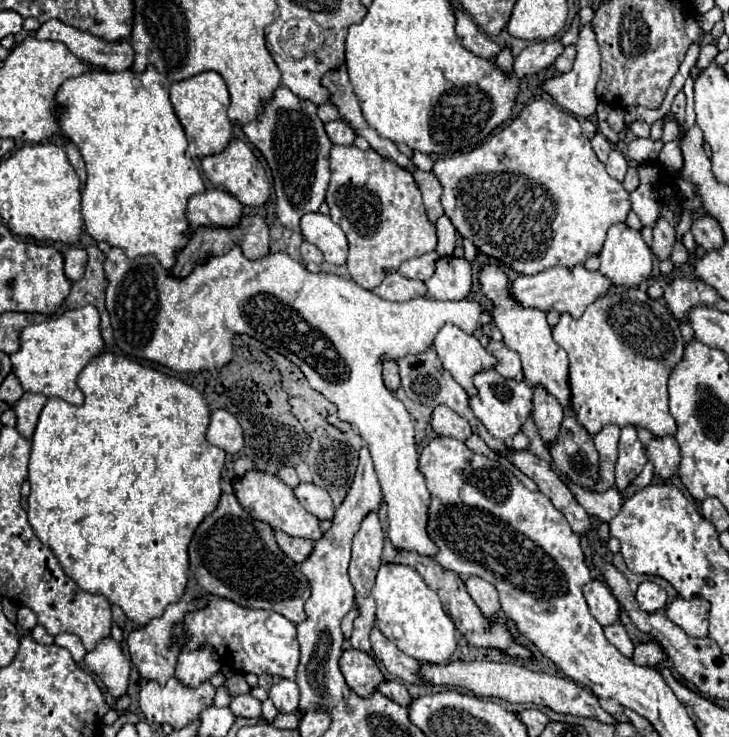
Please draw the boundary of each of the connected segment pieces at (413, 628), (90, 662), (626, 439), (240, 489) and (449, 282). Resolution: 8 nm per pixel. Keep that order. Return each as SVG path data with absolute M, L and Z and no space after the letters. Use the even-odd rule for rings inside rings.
M384 563L378 569L372 597L376 601L376 627L400 651L420 663L446 663L450 659L456 649L456 627L444 613L438 595L426 587L418 571L406 565Z
M112 637L102 639L94 651L86 653L84 663L92 673L96 673L104 681L104 685L114 697L126 693L130 677L130 661L124 657L118 641L114 641Z
M622 427L620 443L618 443L618 461L616 461L616 489L624 493L632 481L640 475L646 463L646 451L636 435L636 427Z
M248 471L244 477L234 481L234 489L236 489L236 497L240 505L254 519L268 523L272 529L280 529L292 537L302 537L302 539L312 539L312 541L318 541L324 535L320 529L320 521L300 505L300 501L294 497L294 491L288 485L284 485L276 475Z
M442 257L436 263L436 273L426 281L426 299L432 301L462 301L472 287L472 271L466 259Z

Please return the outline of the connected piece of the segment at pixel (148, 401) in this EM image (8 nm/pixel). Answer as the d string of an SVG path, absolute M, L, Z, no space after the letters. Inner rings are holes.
M100 353L96 355L78 375L78 387L84 393L84 405L76 407L66 403L60 397L50 397L40 413L36 431L32 435L32 451L30 451L30 467L28 467L28 481L32 485L28 495L28 519L32 529L36 531L38 539L54 551L58 563L62 565L64 573L76 581L84 591L100 593L110 603L122 607L122 611L136 623L146 625L150 619L164 615L164 609L170 603L182 599L184 587L188 583L188 543L200 525L200 521L216 509L220 501L220 475L224 467L226 453L206 441L206 429L210 423L210 409L206 399L184 381L170 377L154 367L140 365L138 361L114 355L114 353Z

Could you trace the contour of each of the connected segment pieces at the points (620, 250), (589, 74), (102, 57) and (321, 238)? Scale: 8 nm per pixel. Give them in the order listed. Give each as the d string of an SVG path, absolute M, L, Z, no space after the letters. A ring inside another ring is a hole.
M616 223L608 229L604 247L600 251L600 273L610 277L614 285L640 285L642 281L646 281L650 277L652 271L652 251L650 247L644 243L640 231L630 229L626 223Z
M586 25L582 29L582 33L578 37L578 43L576 43L576 49L578 49L578 55L576 55L572 71L548 79L544 83L544 89L554 97L554 101L562 109L566 109L568 113L572 113L580 119L588 119L596 113L596 107L598 107L598 97L596 97L594 89L596 89L596 83L598 83L598 77L600 77L600 51L598 51L598 45L596 45L596 39L594 39L594 33L592 33L590 25Z
M58 19L46 21L36 31L36 37L64 43L78 59L82 59L84 63L98 67L98 69L124 71L124 69L130 69L134 63L134 49L126 39L104 41L100 37L94 37L90 33L64 25Z
M308 213L300 219L300 233L304 241L314 243L328 263L344 265L348 255L348 241L344 231L332 223L328 215L322 213Z

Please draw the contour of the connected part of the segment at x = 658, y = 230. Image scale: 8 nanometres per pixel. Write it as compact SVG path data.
M660 217L654 225L654 243L652 243L654 255L658 259L668 259L672 253L674 241L676 241L676 229L670 225L670 221Z

